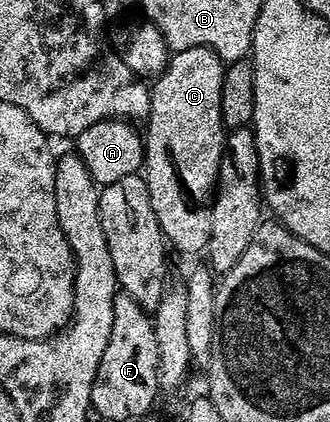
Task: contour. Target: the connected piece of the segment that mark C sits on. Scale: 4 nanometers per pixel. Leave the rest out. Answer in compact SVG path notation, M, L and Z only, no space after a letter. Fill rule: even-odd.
M187 47L186 49L176 50L170 56L167 67L152 82L149 91L149 116L147 124L149 124L149 134L144 134L145 143L145 163L143 166L143 176L149 194L151 195L151 207L155 211L155 219L159 223L162 235L165 236L166 242L170 246L173 245L181 253L201 253L206 252L209 244L209 236L211 235L211 211L213 210L213 194L217 188L217 172L219 171L219 163L223 155L223 147L225 146L225 138L227 130L223 123L223 111L219 107L219 95L223 95L223 75L225 74L226 62L221 60L221 56L213 49L207 47Z

